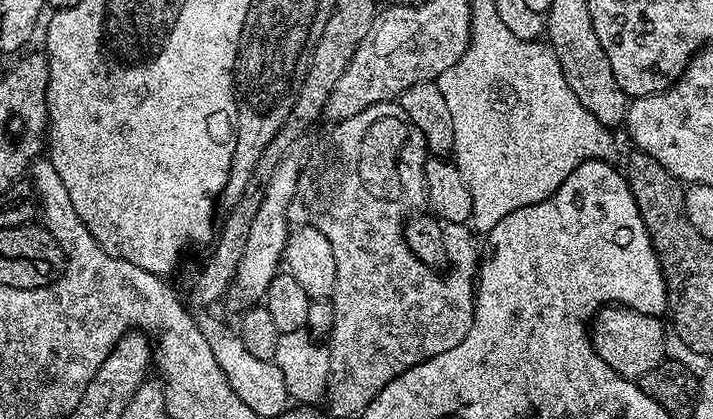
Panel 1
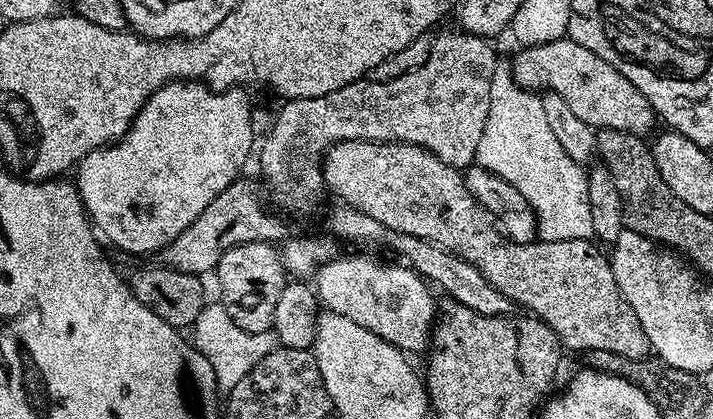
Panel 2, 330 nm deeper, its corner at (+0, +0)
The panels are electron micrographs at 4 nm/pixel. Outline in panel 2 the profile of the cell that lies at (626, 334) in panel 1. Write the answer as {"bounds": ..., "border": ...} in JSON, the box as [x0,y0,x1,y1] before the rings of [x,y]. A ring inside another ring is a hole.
{"bounds":[322,140,649,360],"border":[[[342,140],[325,151],[322,167],[324,183],[340,199],[337,201],[341,205],[370,214],[374,222],[382,222],[382,226],[390,230],[422,238],[470,262],[470,266],[474,266],[478,274],[482,274],[482,278],[494,286],[494,290],[502,290],[513,305],[520,307],[521,304],[524,307],[521,309],[546,322],[565,349],[573,348],[581,354],[610,350],[610,354],[622,354],[622,358],[635,360],[645,359],[649,355],[646,330],[642,330],[642,322],[638,322],[634,310],[630,310],[630,302],[622,298],[622,290],[618,290],[618,282],[614,282],[612,261],[605,253],[603,256],[599,252],[601,249],[591,239],[540,240],[534,244],[508,240],[490,213],[476,201],[474,194],[470,194],[461,169],[447,165],[434,153],[418,145]]]}

